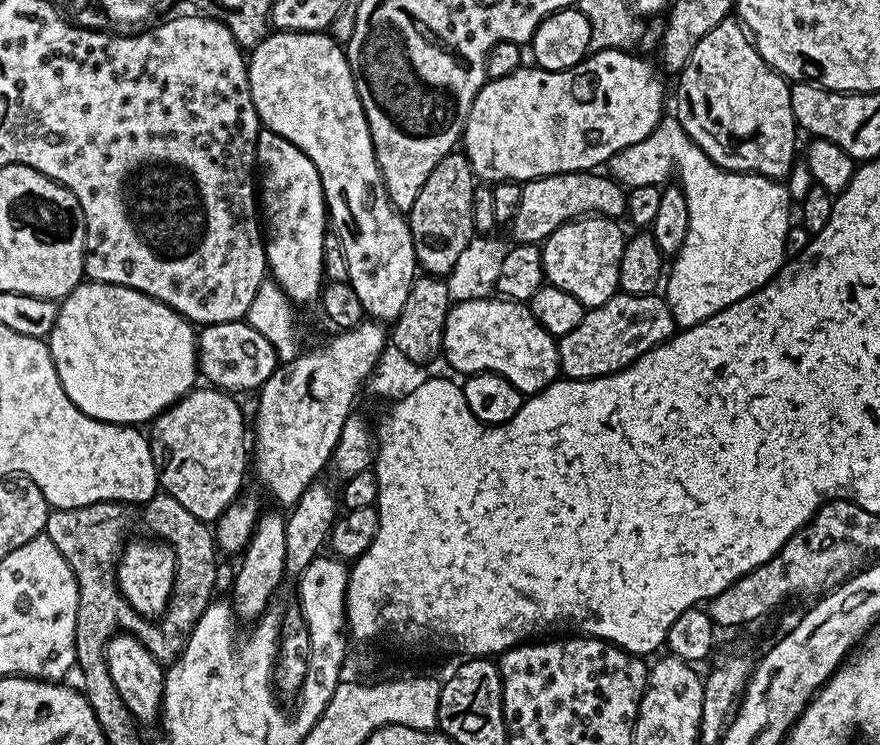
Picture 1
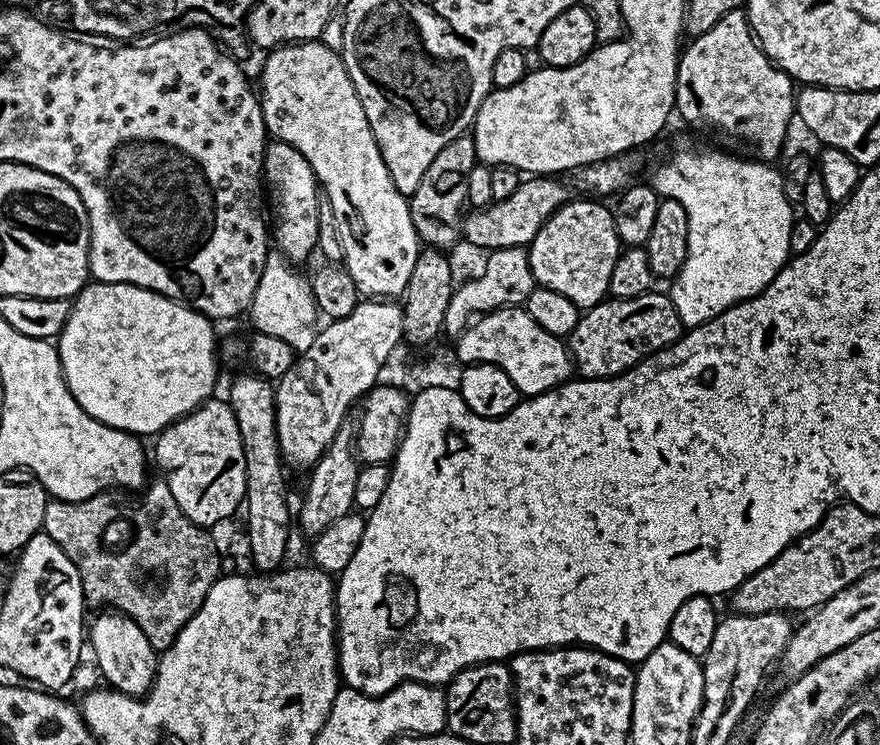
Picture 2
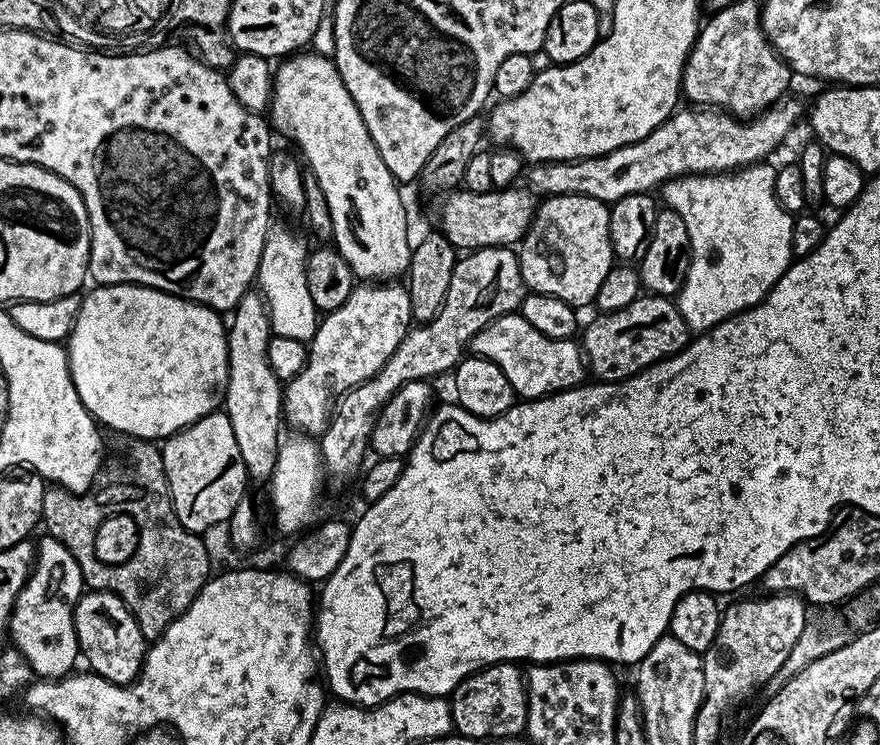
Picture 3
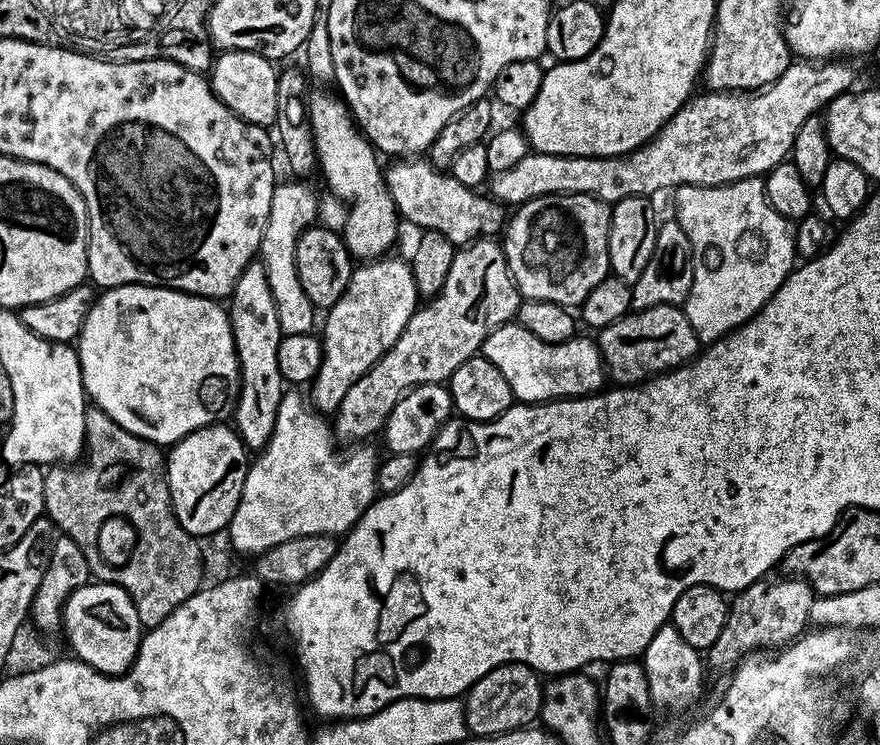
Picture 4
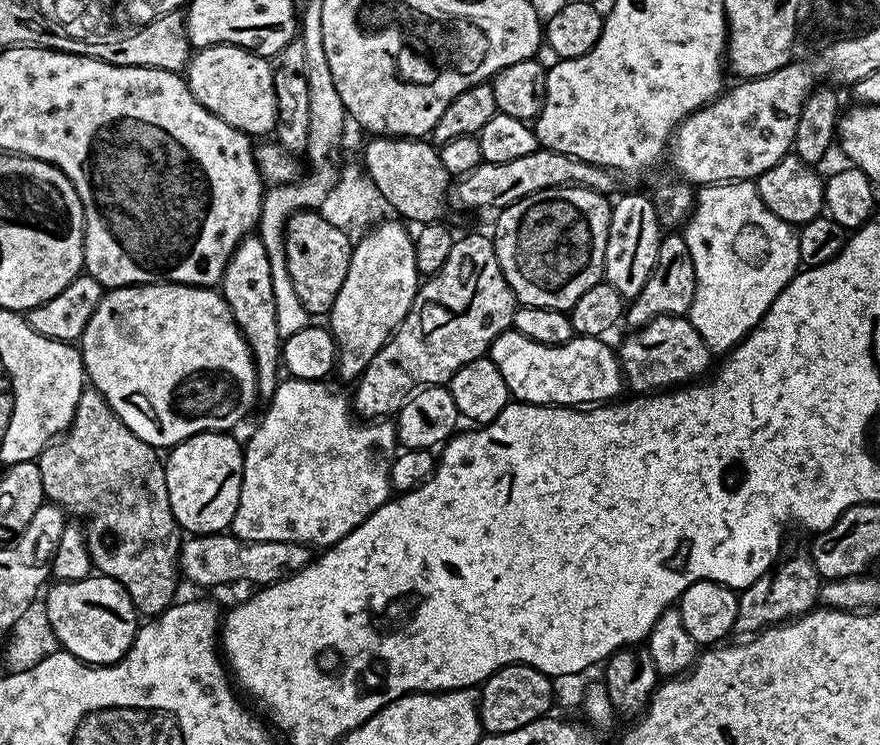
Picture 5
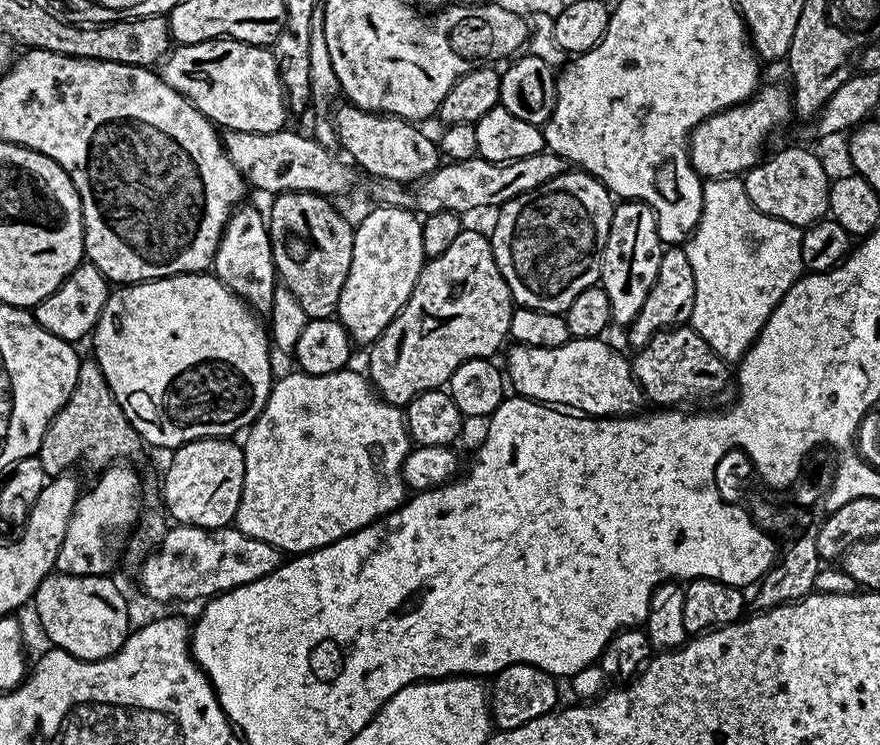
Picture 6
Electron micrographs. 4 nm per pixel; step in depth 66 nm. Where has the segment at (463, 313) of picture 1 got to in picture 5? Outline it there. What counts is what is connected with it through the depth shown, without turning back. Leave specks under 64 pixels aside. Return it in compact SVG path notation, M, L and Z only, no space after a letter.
M509 330L494 338L486 356L494 362L494 366L498 366L498 374L502 374L502 379L506 381L509 397L513 401L549 406L599 406L615 401L621 395L620 388L625 387L617 353L608 342L599 336L573 335L572 340L565 344L543 344L534 342L534 338L526 338L526 334Z

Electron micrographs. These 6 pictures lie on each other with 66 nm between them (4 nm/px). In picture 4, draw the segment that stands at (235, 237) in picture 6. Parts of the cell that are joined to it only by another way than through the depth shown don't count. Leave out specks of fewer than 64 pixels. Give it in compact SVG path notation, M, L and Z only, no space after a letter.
M253 262L242 270L238 282L234 286L230 299L226 304L228 321L232 327L232 337L236 347L236 357L240 363L240 397L236 400L234 427L240 433L245 448L259 450L270 442L270 434L274 434L274 422L278 418L278 406L286 391L286 381L280 369L280 323L278 322L278 306L274 302L274 294L270 294L270 282L266 282L266 270L263 263Z

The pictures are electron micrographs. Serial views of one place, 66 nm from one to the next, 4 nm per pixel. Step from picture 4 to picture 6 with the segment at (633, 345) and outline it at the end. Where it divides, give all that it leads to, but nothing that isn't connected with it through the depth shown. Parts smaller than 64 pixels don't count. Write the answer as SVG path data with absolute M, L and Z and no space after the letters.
M690 326L668 328L664 332L654 334L645 348L639 349L631 357L632 376L644 391L645 397L652 400L656 406L704 406L707 400L720 396L730 388L730 368L724 359L708 345L706 338L702 338Z

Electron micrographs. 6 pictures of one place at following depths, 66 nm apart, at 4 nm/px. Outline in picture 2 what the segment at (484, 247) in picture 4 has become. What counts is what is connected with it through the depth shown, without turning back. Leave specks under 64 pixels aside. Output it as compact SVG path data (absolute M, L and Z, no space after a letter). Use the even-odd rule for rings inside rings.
M527 247L498 248L488 253L486 270L474 278L459 285L452 293L449 309L446 310L443 331L459 334L477 314L493 312L496 308L520 306L528 299L528 295L538 287L534 274L530 270L530 258ZM345 422L307 473L308 485L304 488L304 501L300 504L300 528L308 538L322 534L330 522L353 511L354 482L358 482L360 470L361 465L354 455L354 428L351 423Z

